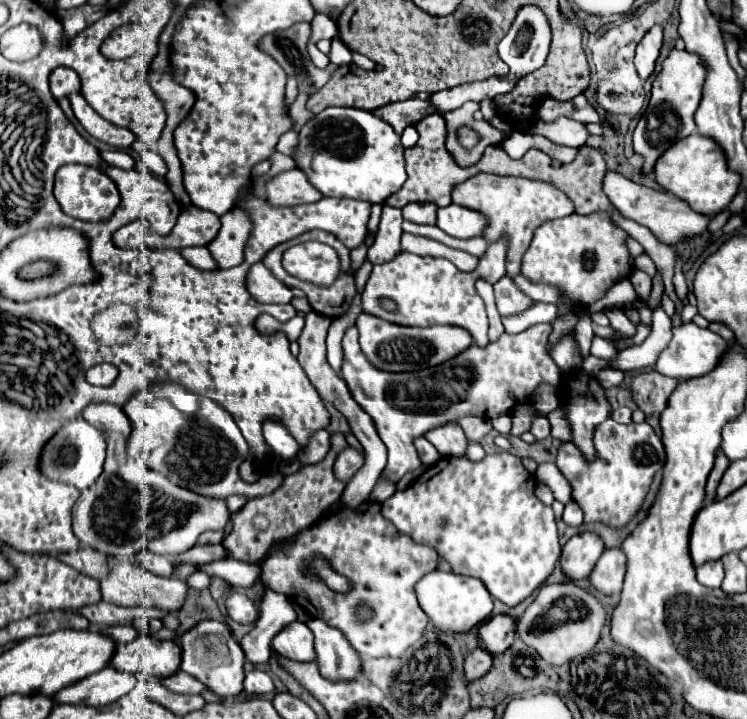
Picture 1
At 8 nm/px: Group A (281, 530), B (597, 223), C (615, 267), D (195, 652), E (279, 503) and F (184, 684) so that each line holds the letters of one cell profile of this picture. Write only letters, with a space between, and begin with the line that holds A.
A E
B C
D
F

